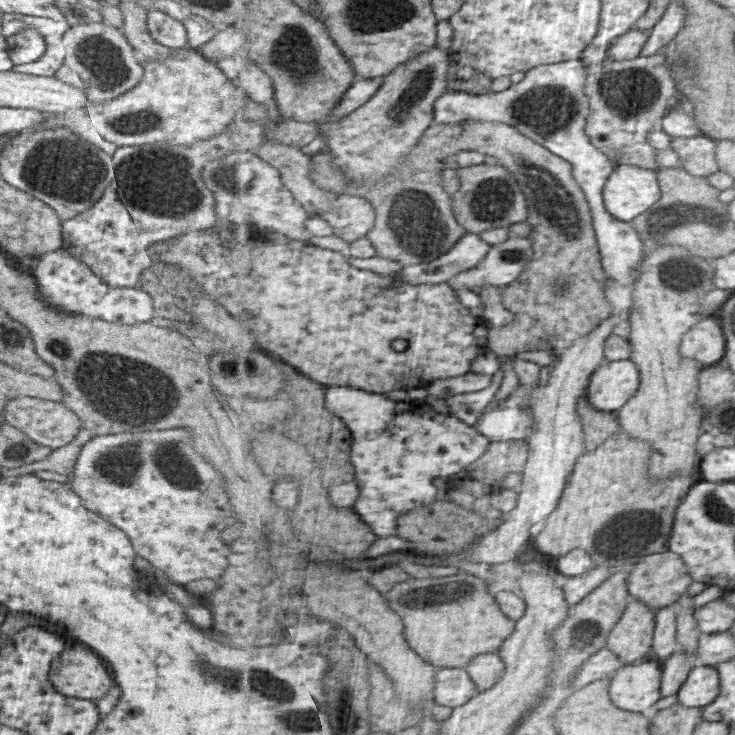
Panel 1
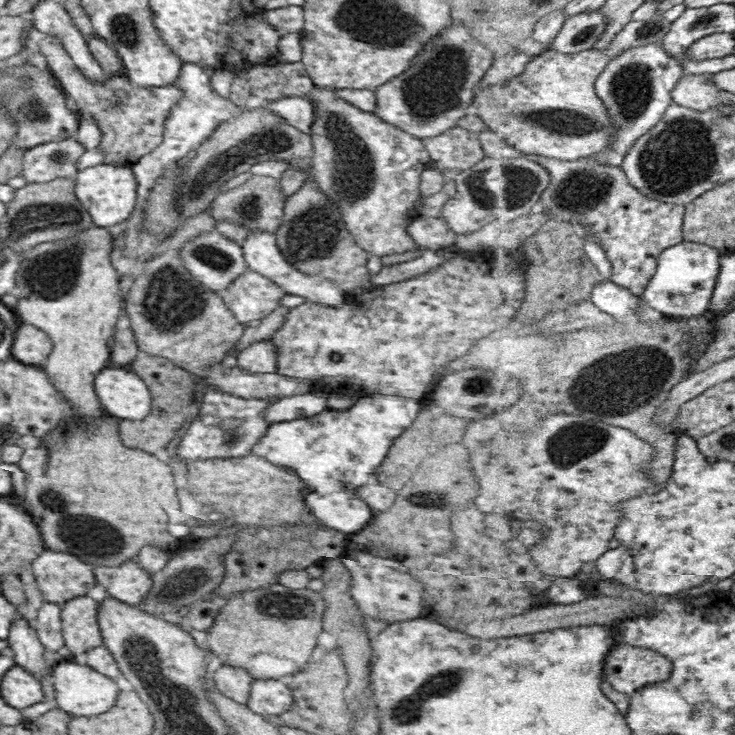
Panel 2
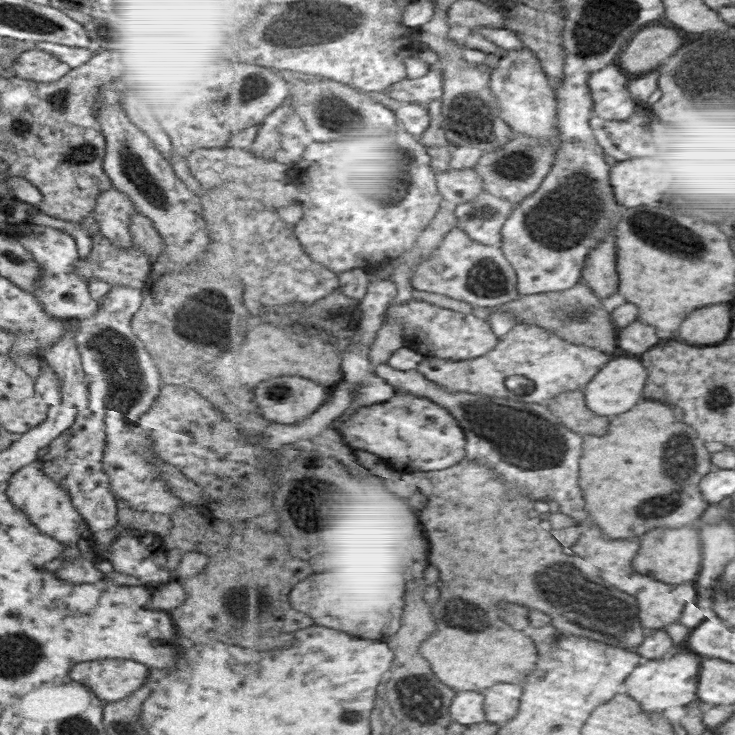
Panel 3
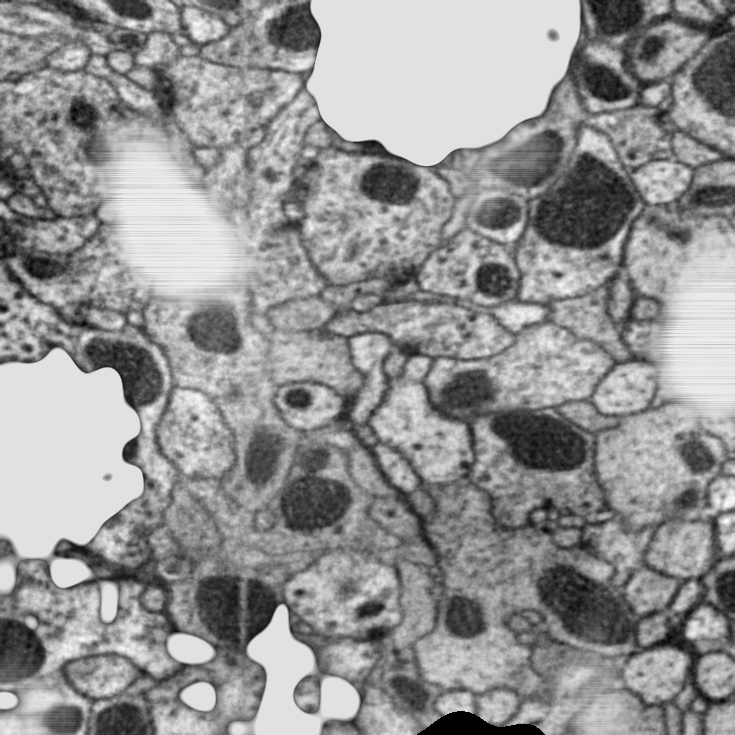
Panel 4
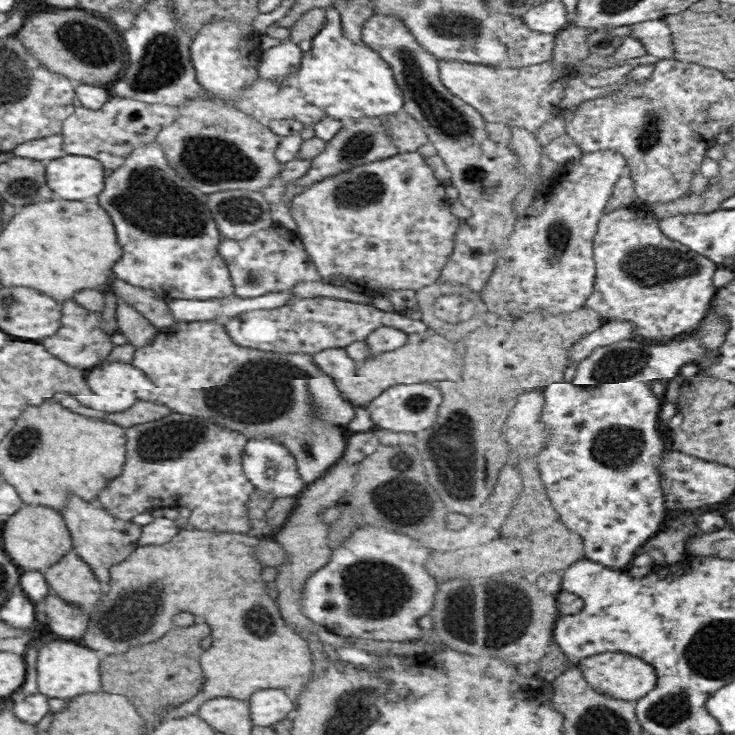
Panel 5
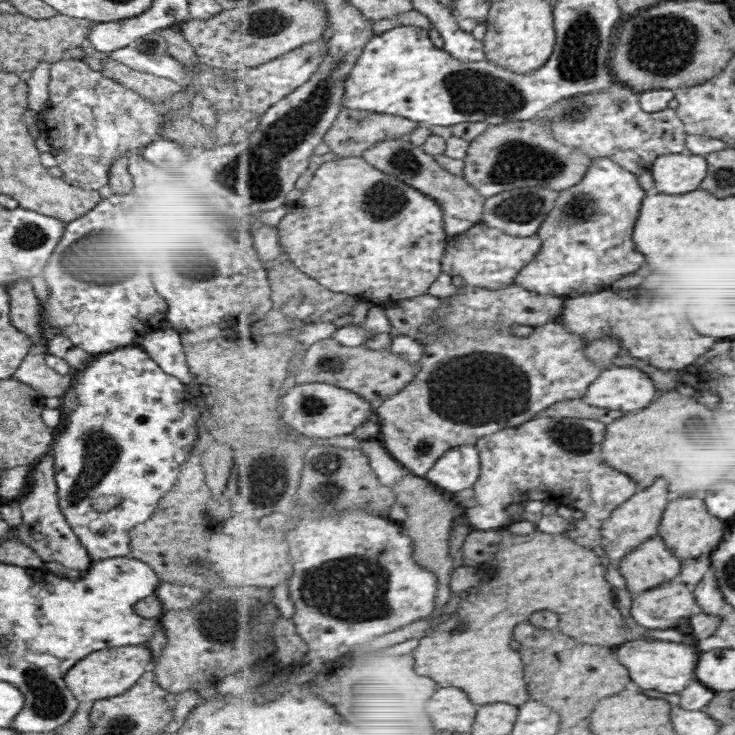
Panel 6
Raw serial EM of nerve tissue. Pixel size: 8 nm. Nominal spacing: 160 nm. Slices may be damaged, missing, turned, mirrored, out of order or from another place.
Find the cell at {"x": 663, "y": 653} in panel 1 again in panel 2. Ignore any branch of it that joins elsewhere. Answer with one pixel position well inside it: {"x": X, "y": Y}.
{"x": 47, "y": 626}

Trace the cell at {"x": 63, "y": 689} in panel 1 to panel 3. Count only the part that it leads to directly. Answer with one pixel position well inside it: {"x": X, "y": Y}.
{"x": 111, "y": 680}

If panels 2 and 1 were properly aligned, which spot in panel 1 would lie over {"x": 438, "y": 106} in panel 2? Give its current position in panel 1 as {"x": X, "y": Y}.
{"x": 301, "y": 97}

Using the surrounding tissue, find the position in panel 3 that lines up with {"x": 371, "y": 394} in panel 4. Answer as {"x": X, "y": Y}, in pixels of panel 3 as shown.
{"x": 362, "y": 391}

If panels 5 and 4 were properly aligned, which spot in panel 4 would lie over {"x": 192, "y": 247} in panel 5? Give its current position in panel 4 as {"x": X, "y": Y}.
{"x": 554, "y": 248}

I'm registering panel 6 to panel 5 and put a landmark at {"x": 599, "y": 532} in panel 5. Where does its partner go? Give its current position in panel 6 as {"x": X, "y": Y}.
{"x": 123, "y": 531}

